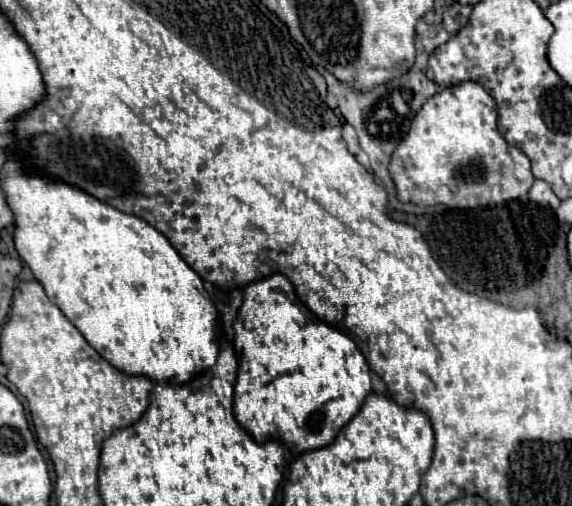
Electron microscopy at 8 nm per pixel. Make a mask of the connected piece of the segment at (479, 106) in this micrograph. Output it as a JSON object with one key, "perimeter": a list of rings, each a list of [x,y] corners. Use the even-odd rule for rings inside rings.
{"perimeter":[[[474,81],[446,87],[430,97],[412,119],[412,127],[390,157],[390,177],[396,187],[396,197],[402,203],[414,205],[448,205],[452,209],[474,209],[498,205],[518,199],[528,193],[534,183],[530,159],[514,145],[508,145],[498,131],[498,107],[486,89]]]}

